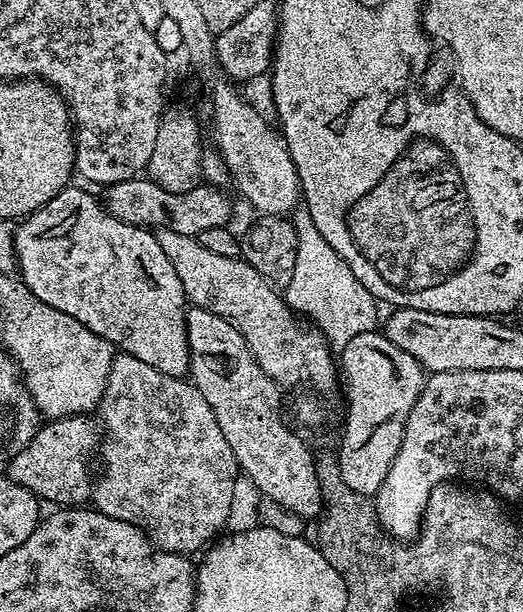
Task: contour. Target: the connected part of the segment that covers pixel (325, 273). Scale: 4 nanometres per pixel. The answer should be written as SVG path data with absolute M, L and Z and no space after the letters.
M298 211L296 216L298 253L295 254L291 282L283 290L284 298L294 312L304 314L320 328L330 348L343 349L357 335L367 334L378 327L378 301L367 290L367 286L363 286L363 282L359 282L359 278L351 274L351 266L347 266L347 262L343 262L343 258L339 258L339 254L331 250L327 238L323 238L323 234L315 230L315 222L309 211Z

